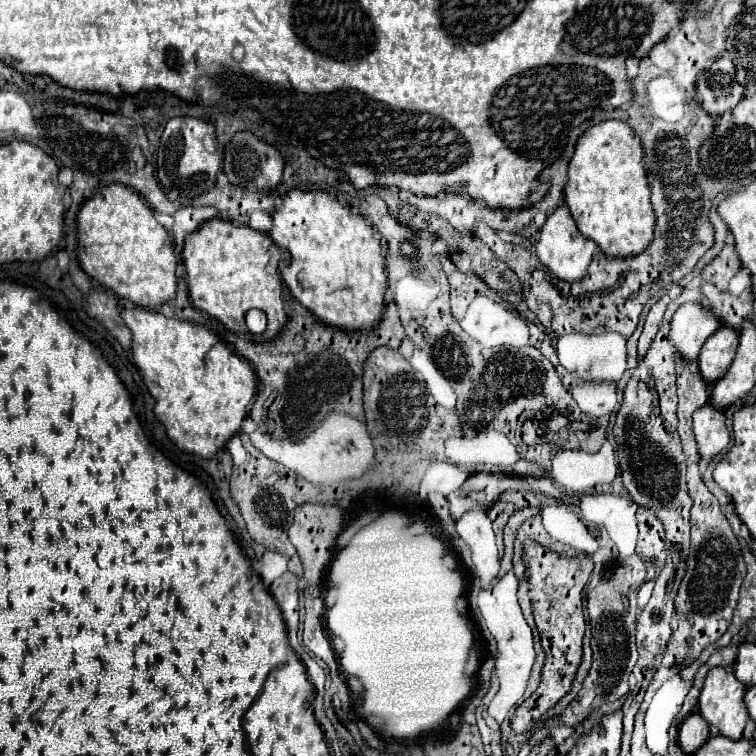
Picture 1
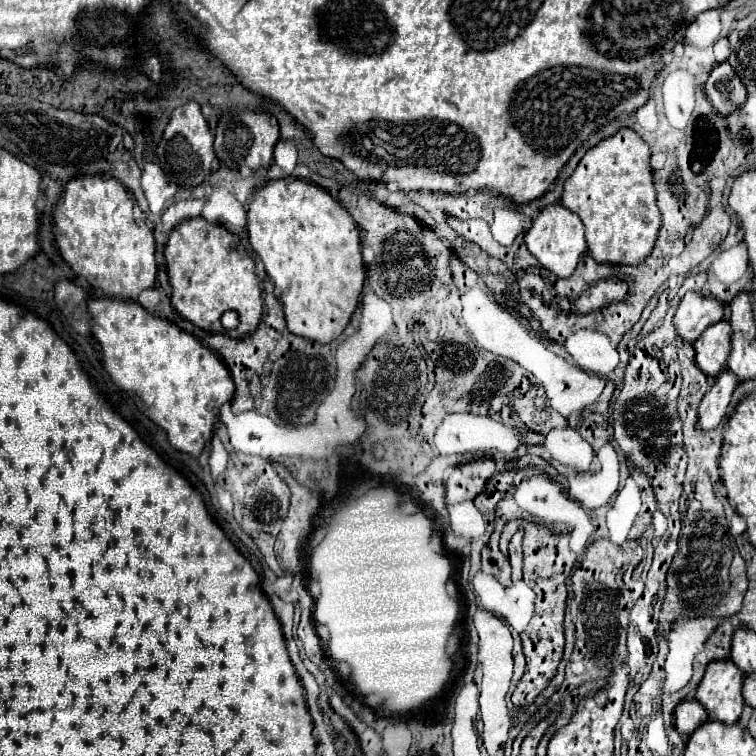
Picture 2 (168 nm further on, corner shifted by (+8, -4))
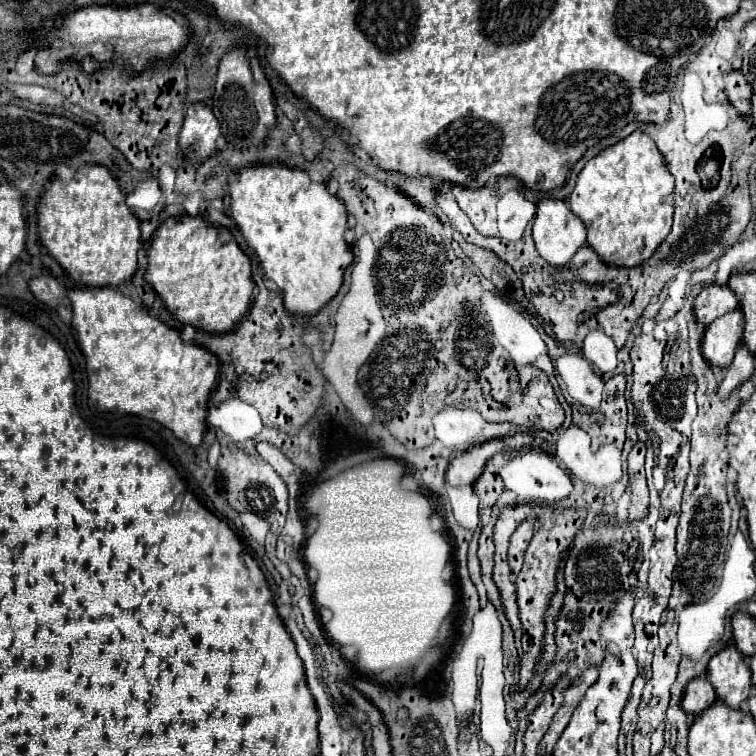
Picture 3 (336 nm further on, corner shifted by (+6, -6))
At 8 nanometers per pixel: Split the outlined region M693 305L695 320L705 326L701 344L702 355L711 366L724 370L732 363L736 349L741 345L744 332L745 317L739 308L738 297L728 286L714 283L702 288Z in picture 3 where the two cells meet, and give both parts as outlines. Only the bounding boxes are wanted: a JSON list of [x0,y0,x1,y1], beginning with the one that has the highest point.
[[693,283,739,327],[701,307,744,370]]

